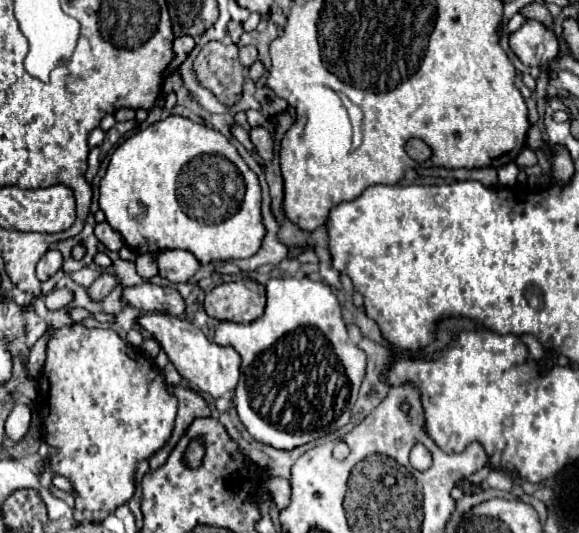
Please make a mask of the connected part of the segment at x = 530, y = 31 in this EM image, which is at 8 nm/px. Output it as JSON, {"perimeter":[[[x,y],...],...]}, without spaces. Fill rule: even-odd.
{"perimeter":[[[526,20],[524,26],[510,36],[510,46],[526,66],[544,66],[546,62],[554,60],[560,50],[554,30],[548,30],[536,20]],[[540,46],[544,46],[544,54],[536,56]]]}

